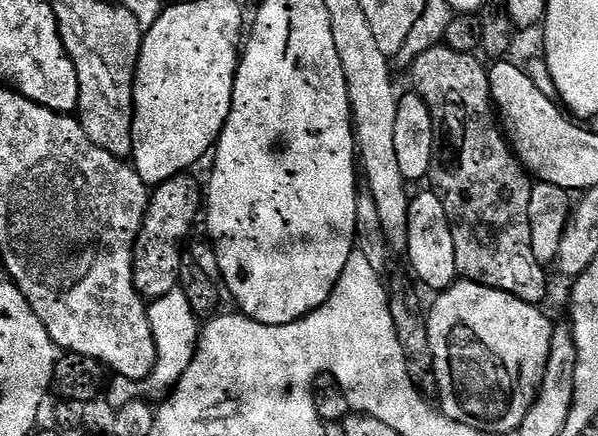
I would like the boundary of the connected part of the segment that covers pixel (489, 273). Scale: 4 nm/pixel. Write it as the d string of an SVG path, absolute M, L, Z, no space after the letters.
M440 45L431 47L425 53L421 53L421 57L417 57L417 61L409 68L409 75L415 78L414 90L425 101L425 105L429 105L431 116L433 117L433 125L435 126L435 148L433 149L433 161L431 162L429 179L430 182L435 182L433 184L434 190L438 192L441 201L444 203L445 213L448 215L448 223L451 226L453 237L453 248L456 253L456 269L458 274L466 282L480 283L489 289L497 289L498 291L509 293L526 303L539 305L542 304L542 299L547 295L548 268L537 261L537 257L533 253L533 241L529 238L529 197L531 196L533 179L527 168L520 163L515 152L512 151L511 144L507 142L504 132L497 122L497 112L491 102L489 71L486 66L483 68L477 60L478 58L475 55L457 53L453 49L446 47L446 45Z

